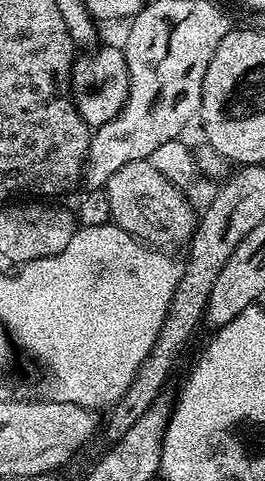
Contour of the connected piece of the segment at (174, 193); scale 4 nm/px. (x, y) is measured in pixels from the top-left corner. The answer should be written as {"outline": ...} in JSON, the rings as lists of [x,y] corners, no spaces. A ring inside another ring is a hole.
{"outline":[[[151,159],[131,160],[122,166],[122,170],[114,170],[110,174],[106,191],[110,202],[111,223],[117,224],[126,234],[135,236],[137,240],[144,241],[149,246],[164,250],[167,244],[187,245],[192,238],[192,232],[196,229],[198,219],[197,209],[192,209],[192,204],[183,196],[181,189],[177,185],[171,184],[165,176],[156,169],[155,163]]]}

